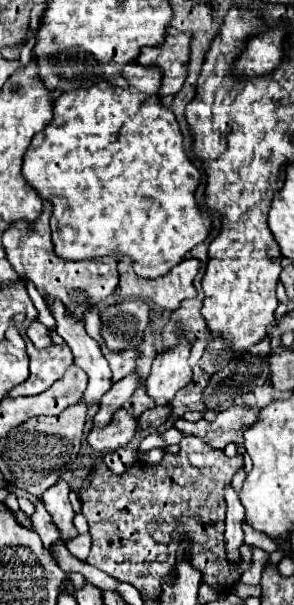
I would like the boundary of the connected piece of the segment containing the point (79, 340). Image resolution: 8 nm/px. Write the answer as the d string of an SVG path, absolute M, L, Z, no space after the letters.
M56 300L50 306L52 316L56 318L56 330L66 340L66 344L72 348L74 362L88 374L90 382L84 392L84 400L88 404L100 406L100 398L112 388L112 372L108 366L108 360L104 358L98 342L90 338L84 330L84 322L68 314L66 306Z

